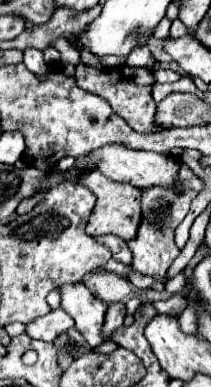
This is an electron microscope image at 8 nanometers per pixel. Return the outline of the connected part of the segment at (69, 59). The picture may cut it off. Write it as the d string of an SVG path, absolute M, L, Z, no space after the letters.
M59 38L52 42L52 47L56 48L61 54L61 62L77 65L81 62L80 54L72 44L65 38Z

